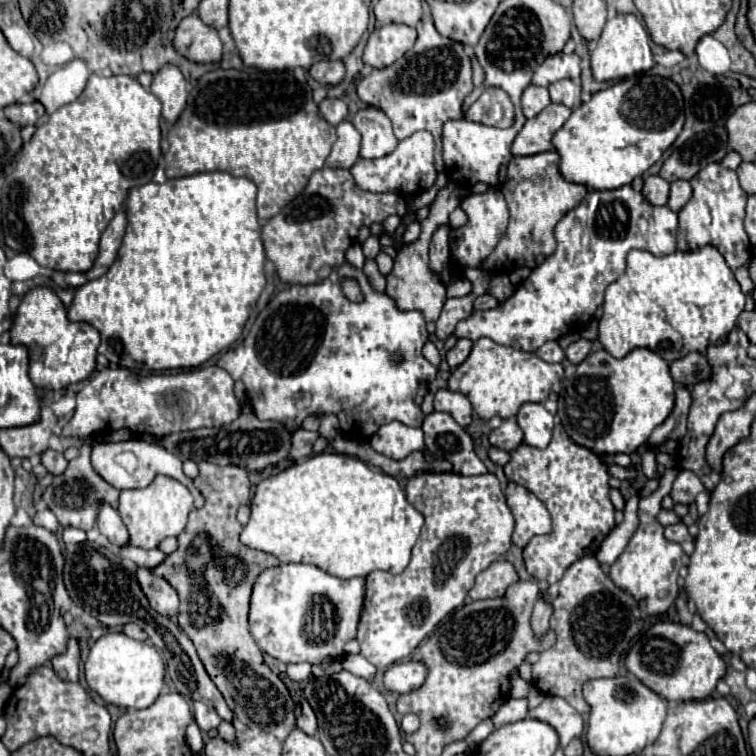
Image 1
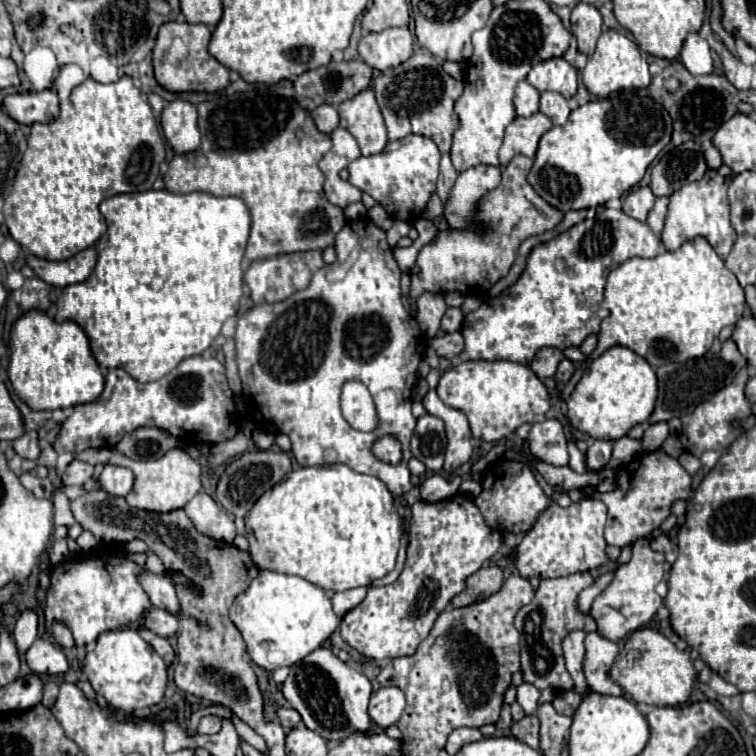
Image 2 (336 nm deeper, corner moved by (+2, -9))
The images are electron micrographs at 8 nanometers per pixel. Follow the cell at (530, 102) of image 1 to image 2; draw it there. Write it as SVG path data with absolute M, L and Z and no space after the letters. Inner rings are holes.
M522 80L516 86L516 96L514 96L516 114L518 116L536 114L538 112L538 98L540 98L540 92L534 86L530 86L526 80Z

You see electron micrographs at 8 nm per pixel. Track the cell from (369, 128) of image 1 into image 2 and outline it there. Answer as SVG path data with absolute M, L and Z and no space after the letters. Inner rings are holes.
M366 88L352 100L338 106L340 126L346 128L358 142L362 156L380 154L388 142L382 112L376 104L374 90Z

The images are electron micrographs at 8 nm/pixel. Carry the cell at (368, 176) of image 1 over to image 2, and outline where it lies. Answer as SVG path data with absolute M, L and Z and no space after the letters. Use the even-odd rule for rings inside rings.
M410 134L402 140L388 142L382 154L376 156L360 156L348 166L350 178L348 182L362 192L368 192L392 218L400 218L404 222L414 224L420 214L424 212L430 194L436 192L436 178L438 178L438 162L440 150L438 146L426 138Z

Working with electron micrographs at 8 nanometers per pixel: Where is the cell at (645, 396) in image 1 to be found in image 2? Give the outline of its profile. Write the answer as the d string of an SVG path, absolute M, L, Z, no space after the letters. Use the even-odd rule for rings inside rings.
M612 346L590 364L566 400L568 418L574 428L592 438L618 440L630 428L648 420L656 404L656 394L658 384L652 366L626 346Z

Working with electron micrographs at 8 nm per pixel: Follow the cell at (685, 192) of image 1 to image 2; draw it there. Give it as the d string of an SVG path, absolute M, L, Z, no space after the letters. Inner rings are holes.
M666 196L656 198L656 204L654 204L654 208L650 210L648 220L646 220L646 224L650 226L650 230L654 230L654 234L660 234L660 232L662 232L662 228L664 228L666 208L668 208L668 198L666 198Z

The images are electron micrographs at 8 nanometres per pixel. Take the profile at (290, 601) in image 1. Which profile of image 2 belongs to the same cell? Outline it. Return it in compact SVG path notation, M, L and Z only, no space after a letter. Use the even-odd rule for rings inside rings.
M260 570L248 590L234 600L230 620L240 630L250 658L264 670L300 662L306 654L322 646L340 624L330 596L322 588L300 576L286 576L272 570Z

